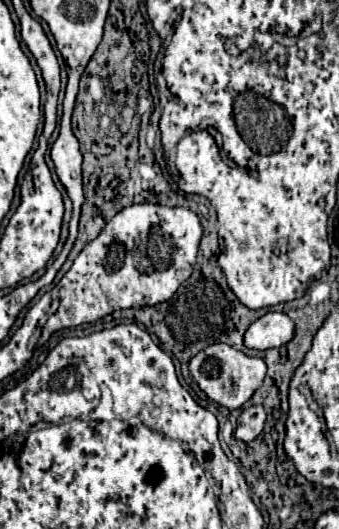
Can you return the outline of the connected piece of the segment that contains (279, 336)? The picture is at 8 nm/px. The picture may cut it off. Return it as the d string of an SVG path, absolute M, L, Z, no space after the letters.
M268 312L258 318L244 334L244 346L256 350L280 348L294 338L294 322L284 312Z

